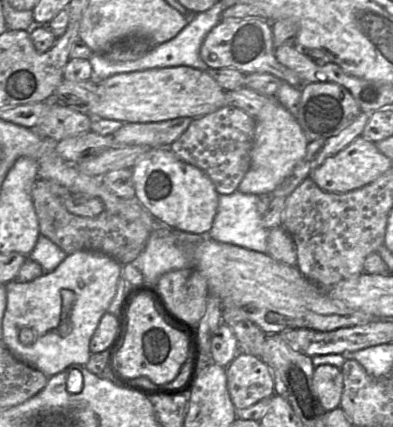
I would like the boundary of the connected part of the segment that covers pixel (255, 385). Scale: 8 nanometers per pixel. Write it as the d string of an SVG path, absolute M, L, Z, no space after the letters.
M239 351L226 367L226 379L235 409L248 408L275 394L270 368L259 357L249 353Z

